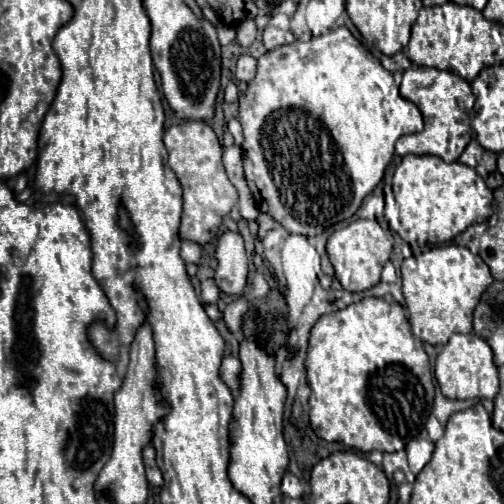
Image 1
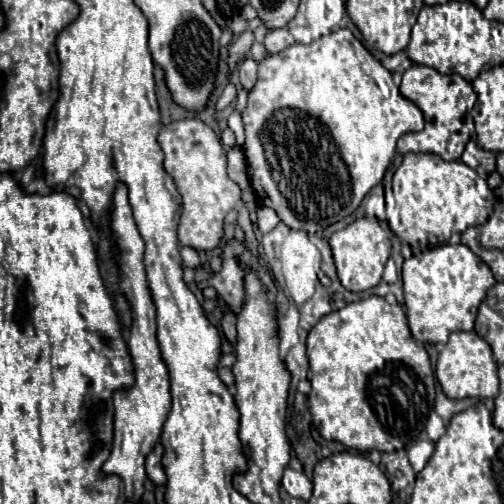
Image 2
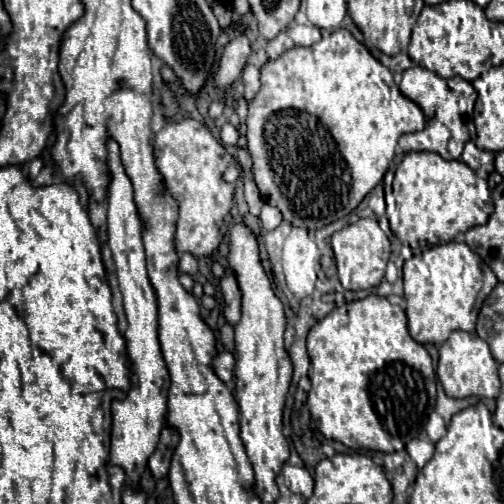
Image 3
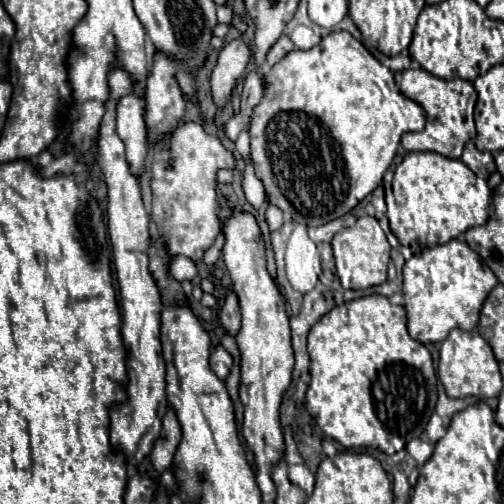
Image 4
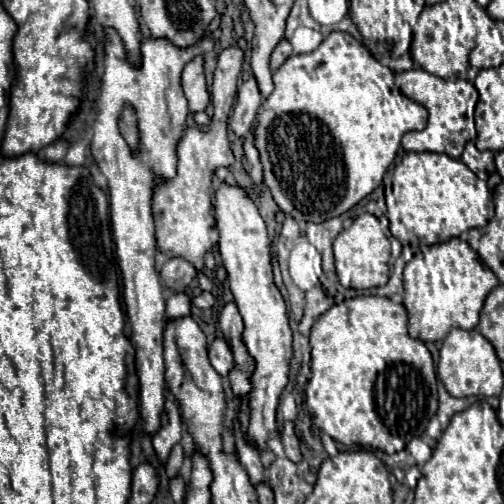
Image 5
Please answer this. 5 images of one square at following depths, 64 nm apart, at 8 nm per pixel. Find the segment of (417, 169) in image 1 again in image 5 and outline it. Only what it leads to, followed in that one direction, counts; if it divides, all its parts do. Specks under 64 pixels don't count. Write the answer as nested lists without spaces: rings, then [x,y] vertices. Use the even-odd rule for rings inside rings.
[[[408,152],[396,164],[391,174],[384,177],[383,188],[387,206],[386,216],[394,238],[404,240],[402,246],[432,246],[436,242],[448,242],[450,238],[468,232],[470,228],[488,224],[492,214],[492,196],[487,182],[480,180],[462,160],[454,160],[446,154],[436,152]]]

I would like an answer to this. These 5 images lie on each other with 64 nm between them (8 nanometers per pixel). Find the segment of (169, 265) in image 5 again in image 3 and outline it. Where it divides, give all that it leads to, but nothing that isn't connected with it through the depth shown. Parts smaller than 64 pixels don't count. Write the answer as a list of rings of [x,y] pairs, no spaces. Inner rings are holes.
[[[184,252],[182,256],[180,256],[180,272],[186,272],[186,274],[196,274],[198,272],[198,260],[192,256],[192,254],[188,254],[188,252]]]

